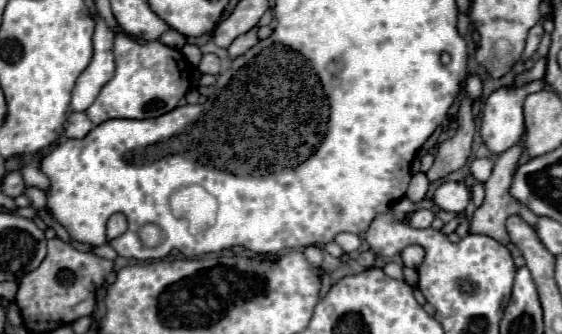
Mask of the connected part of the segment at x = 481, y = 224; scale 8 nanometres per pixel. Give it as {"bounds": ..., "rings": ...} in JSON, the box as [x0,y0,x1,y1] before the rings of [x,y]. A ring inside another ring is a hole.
{"bounds":[470,144,538,244],"rings":[[[520,144],[512,146],[510,150],[506,150],[504,154],[500,154],[500,156],[496,158],[492,176],[490,176],[490,180],[484,184],[484,188],[486,188],[486,198],[484,198],[482,206],[480,206],[480,208],[474,212],[474,216],[470,218],[470,234],[486,234],[486,236],[494,238],[494,240],[500,242],[500,244],[508,244],[508,234],[506,234],[506,226],[504,226],[504,222],[506,222],[508,216],[518,214],[518,216],[522,216],[526,222],[530,222],[530,226],[536,226],[536,224],[538,224],[538,216],[532,214],[532,212],[530,212],[526,206],[522,206],[520,202],[516,202],[516,200],[510,196],[510,192],[508,192],[510,182],[512,182],[512,176],[514,176],[514,170],[516,170],[516,166],[518,166],[518,158],[520,158]]]}

